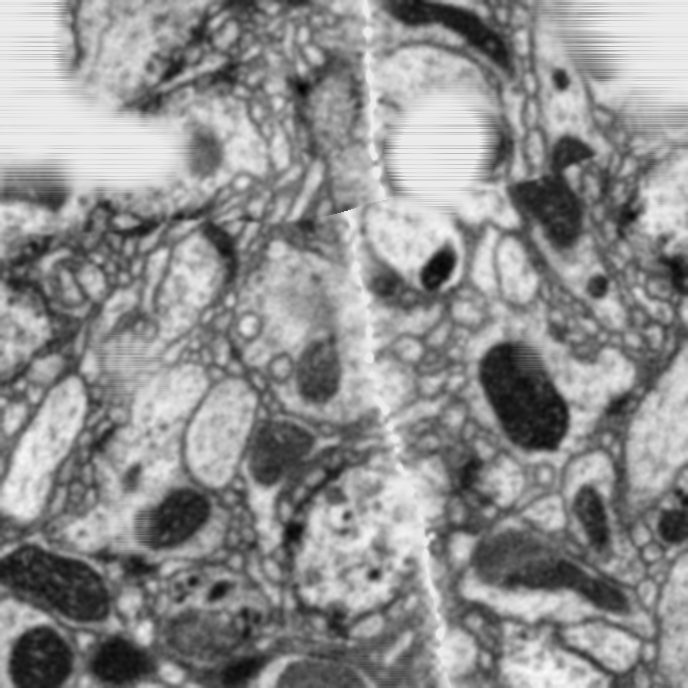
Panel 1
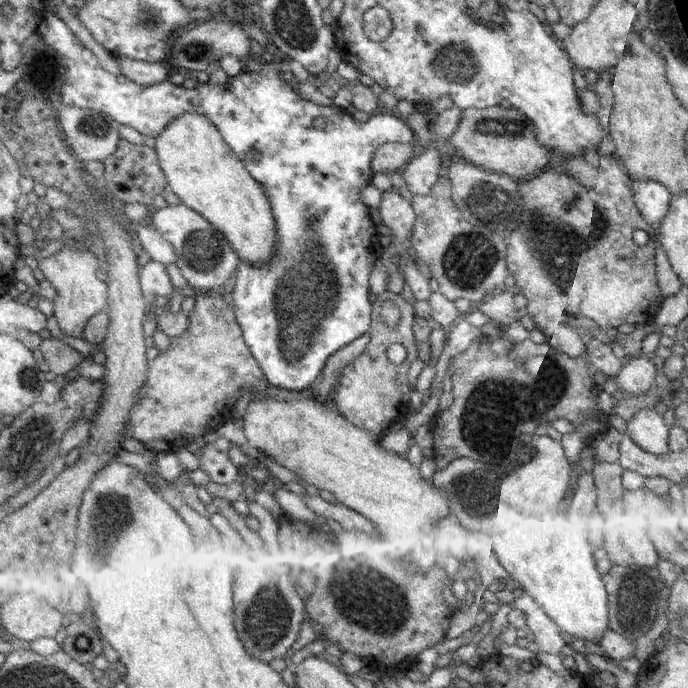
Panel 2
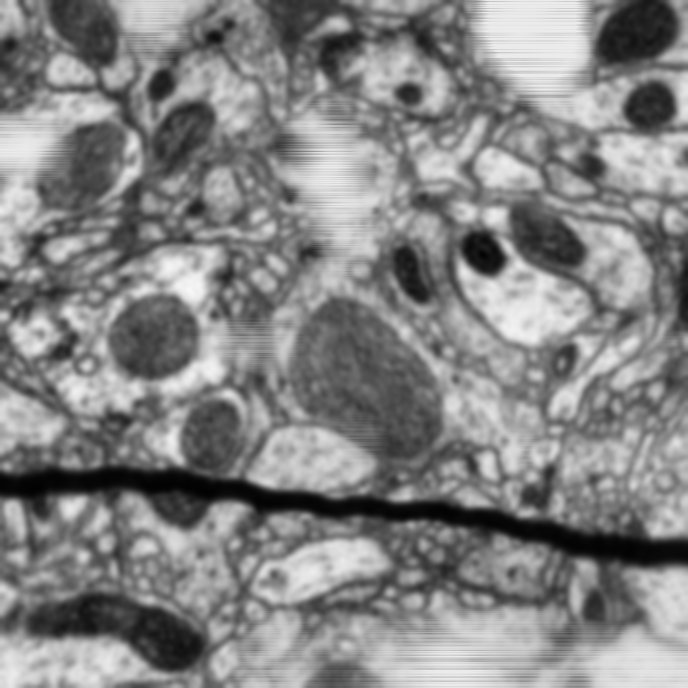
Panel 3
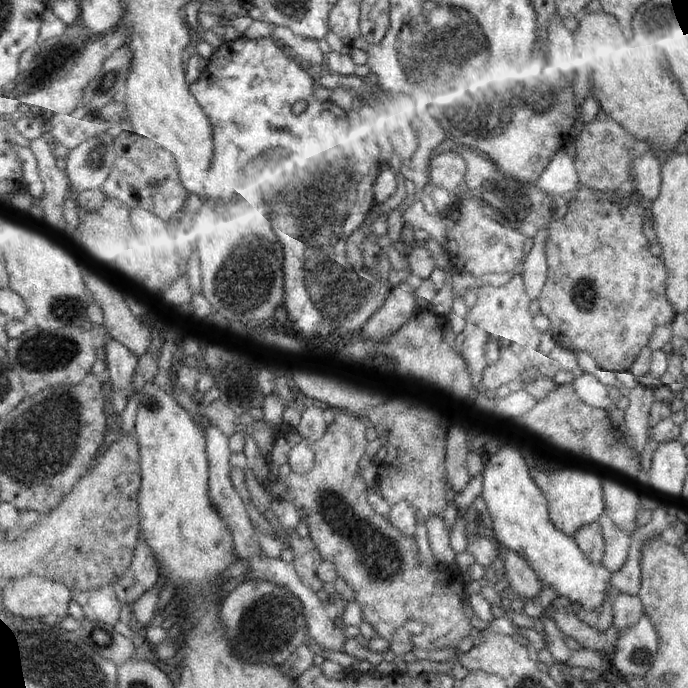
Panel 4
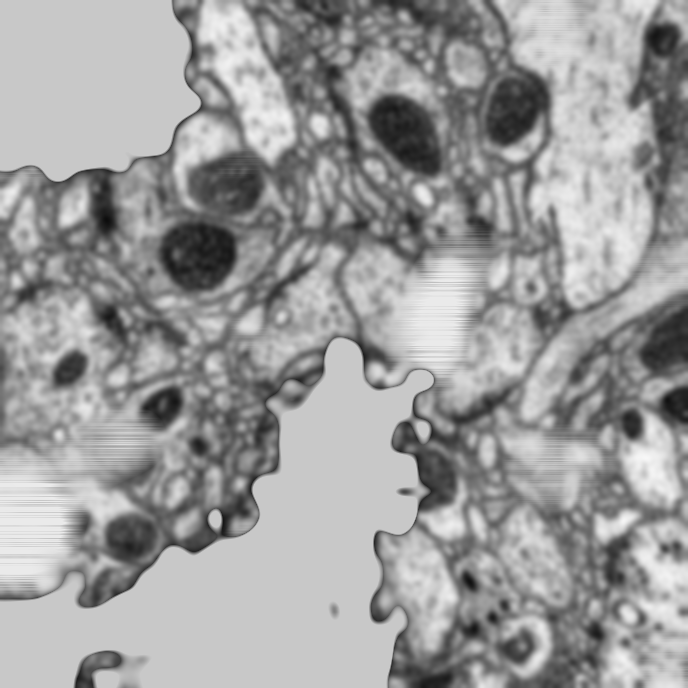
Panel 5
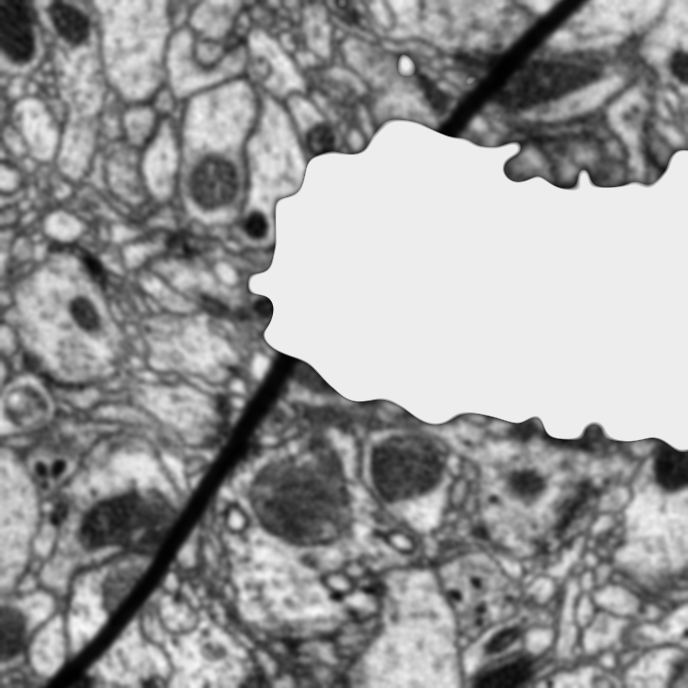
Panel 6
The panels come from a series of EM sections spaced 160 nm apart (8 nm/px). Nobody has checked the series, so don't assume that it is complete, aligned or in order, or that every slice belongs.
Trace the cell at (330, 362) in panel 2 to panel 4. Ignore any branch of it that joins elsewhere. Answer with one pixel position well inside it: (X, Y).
(399, 304)

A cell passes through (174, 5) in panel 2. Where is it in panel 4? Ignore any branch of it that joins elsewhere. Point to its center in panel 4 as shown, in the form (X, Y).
(101, 9)

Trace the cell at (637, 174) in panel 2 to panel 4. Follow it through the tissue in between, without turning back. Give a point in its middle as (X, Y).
(627, 78)

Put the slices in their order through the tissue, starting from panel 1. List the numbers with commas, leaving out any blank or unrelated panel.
1, 3, 6, 4, 5, 2

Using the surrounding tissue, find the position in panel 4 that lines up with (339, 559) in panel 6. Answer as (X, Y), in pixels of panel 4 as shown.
(229, 145)

